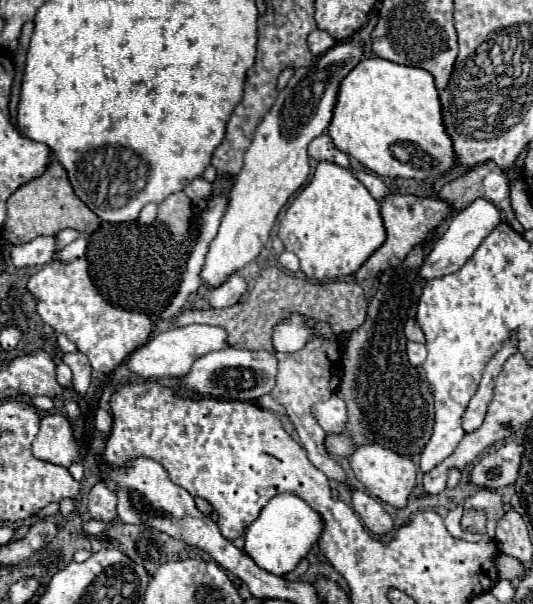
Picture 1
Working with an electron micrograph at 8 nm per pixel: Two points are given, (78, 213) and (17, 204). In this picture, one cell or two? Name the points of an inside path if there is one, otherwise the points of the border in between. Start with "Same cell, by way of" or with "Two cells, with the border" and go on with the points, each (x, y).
Same cell, by way of (61, 200)

